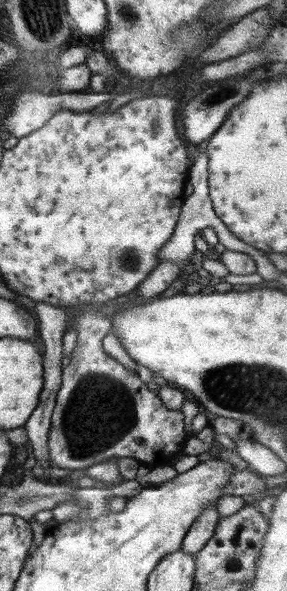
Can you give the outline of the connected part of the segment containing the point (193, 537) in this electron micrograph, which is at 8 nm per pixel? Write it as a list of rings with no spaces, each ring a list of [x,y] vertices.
[[[207,506],[197,516],[197,520],[191,524],[189,531],[183,538],[181,550],[187,553],[196,554],[213,537],[215,527],[220,515],[216,506]]]

